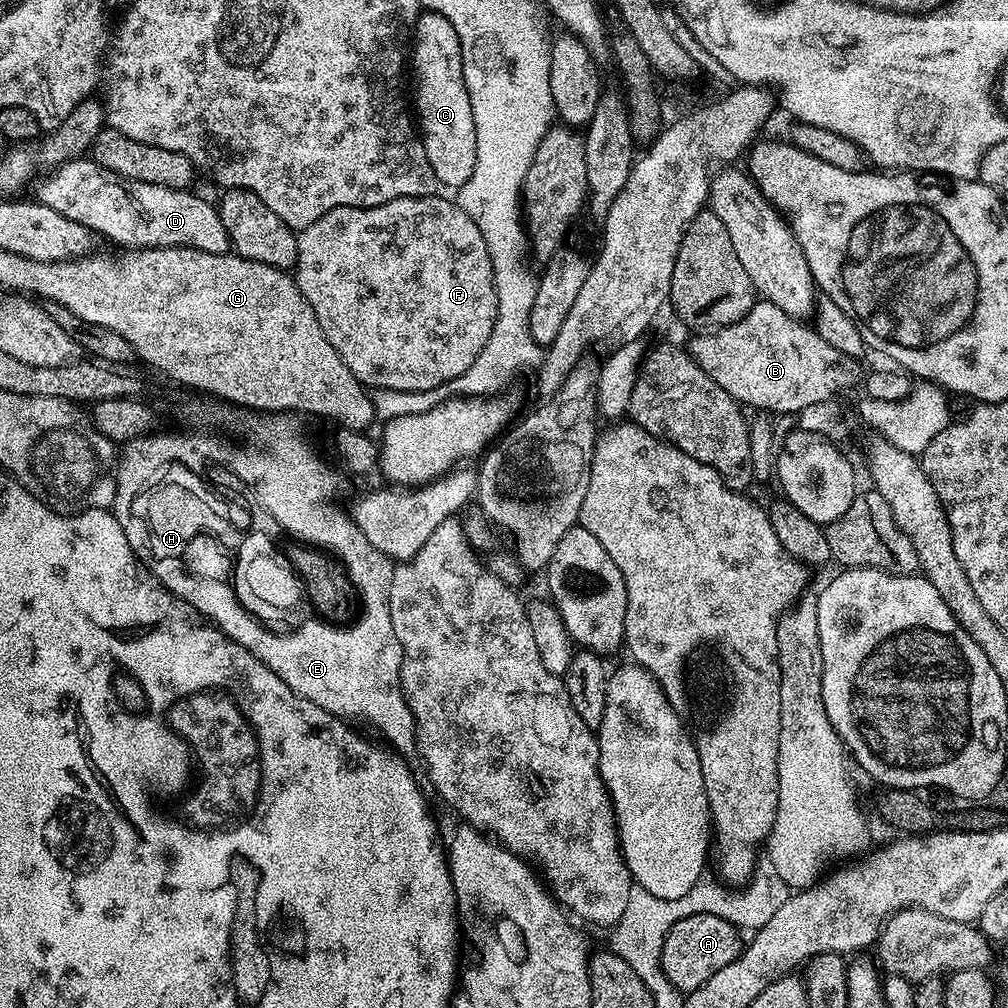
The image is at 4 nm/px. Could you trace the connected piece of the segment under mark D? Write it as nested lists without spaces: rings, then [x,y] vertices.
[[[91,158],[65,160],[47,173],[48,176],[38,186],[37,201],[50,210],[58,210],[62,218],[70,218],[70,222],[78,222],[86,226],[97,237],[105,236],[116,244],[124,244],[129,249],[138,248],[197,248],[210,254],[228,252],[230,245],[226,226],[222,226],[219,207],[200,196],[195,196],[192,190],[183,188],[167,188],[157,184],[138,182],[130,178],[122,178],[110,170],[106,170]]]

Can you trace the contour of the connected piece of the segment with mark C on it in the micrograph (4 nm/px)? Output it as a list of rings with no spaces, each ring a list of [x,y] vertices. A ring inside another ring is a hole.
[[[421,11],[417,16],[414,47],[410,52],[410,72],[416,75],[414,116],[418,121],[418,132],[424,142],[426,158],[443,187],[445,184],[451,190],[459,190],[466,178],[474,174],[474,110],[470,110],[470,94],[462,78],[462,52],[458,36],[454,34],[454,26],[450,26],[442,14]]]

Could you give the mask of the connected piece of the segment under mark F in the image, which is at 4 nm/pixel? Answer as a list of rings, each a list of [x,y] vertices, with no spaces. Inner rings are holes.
[[[443,195],[407,196],[394,198],[385,204],[369,208],[354,206],[338,206],[318,222],[310,222],[310,226],[299,229],[296,245],[296,267],[294,279],[300,287],[300,293],[310,302],[310,310],[314,310],[314,318],[318,318],[318,326],[322,326],[322,334],[326,334],[326,342],[338,350],[342,362],[350,366],[350,374],[358,378],[361,384],[369,390],[385,388],[398,391],[431,390],[442,383],[450,382],[470,369],[480,351],[486,346],[496,321],[496,287],[494,286],[494,270],[490,262],[490,254],[486,250],[486,242],[482,238],[482,230],[474,226],[474,218],[462,210],[455,199],[443,200]]]

